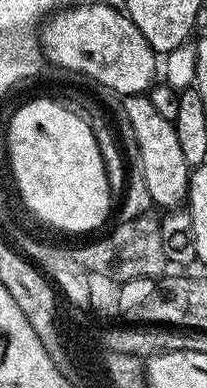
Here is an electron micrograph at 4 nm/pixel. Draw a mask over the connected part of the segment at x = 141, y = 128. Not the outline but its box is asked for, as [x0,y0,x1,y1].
[124,94,191,207]

